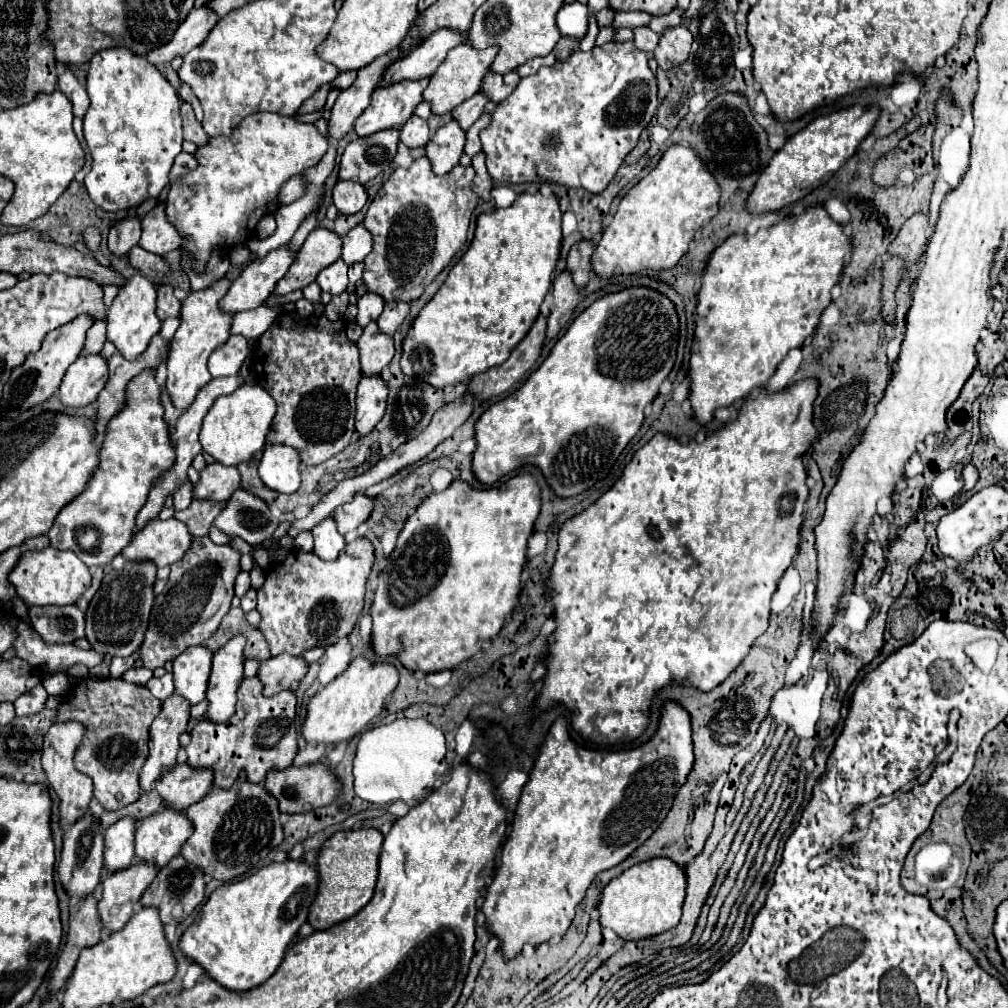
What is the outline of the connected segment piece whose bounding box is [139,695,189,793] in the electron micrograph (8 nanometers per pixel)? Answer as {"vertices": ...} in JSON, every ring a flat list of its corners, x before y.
{"vertices":[[169,697,163,701,161,713,151,725,149,731,149,755,141,775,139,787,143,793,153,789,153,783,161,777,165,769,173,769,177,751,179,751,179,735,187,729,189,723,189,705,185,701,177,701,177,697]]}

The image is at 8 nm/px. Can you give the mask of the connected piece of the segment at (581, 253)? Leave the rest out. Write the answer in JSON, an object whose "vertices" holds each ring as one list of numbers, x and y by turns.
{"vertices":[[579,241,571,247,571,251,567,255,567,271,571,273,577,289,583,289,589,281,589,271,591,271,589,259,593,255,593,249,595,249,595,245,591,241]]}

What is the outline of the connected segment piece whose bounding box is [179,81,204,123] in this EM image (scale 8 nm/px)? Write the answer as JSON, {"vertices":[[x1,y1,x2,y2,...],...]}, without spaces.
{"vertices":[[181,81,181,87,179,87,179,97,181,97,183,101,187,101,187,103,191,103,191,105,193,105,193,110,196,119,198,122,201,123,203,121,204,114,200,102,197,99,197,97,193,95,193,91,191,91,191,87,189,87,187,83,183,83,183,81]]}

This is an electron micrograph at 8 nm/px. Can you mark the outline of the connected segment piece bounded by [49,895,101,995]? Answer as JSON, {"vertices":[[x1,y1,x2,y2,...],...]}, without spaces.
{"vertices":[[93,895,69,905,69,931,63,951,49,977,49,995,65,987,69,973,79,957,79,951,93,947,101,939,101,925,97,921,97,899]]}

